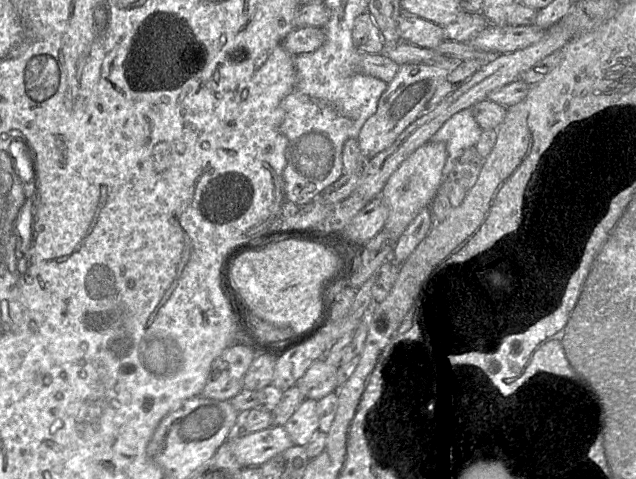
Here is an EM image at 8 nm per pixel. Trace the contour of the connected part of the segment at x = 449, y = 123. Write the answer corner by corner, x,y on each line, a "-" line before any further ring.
471,108
452,115
431,137
431,141
443,142
447,148
447,160
443,168
443,180
453,169
456,160
480,139
482,129
474,118

